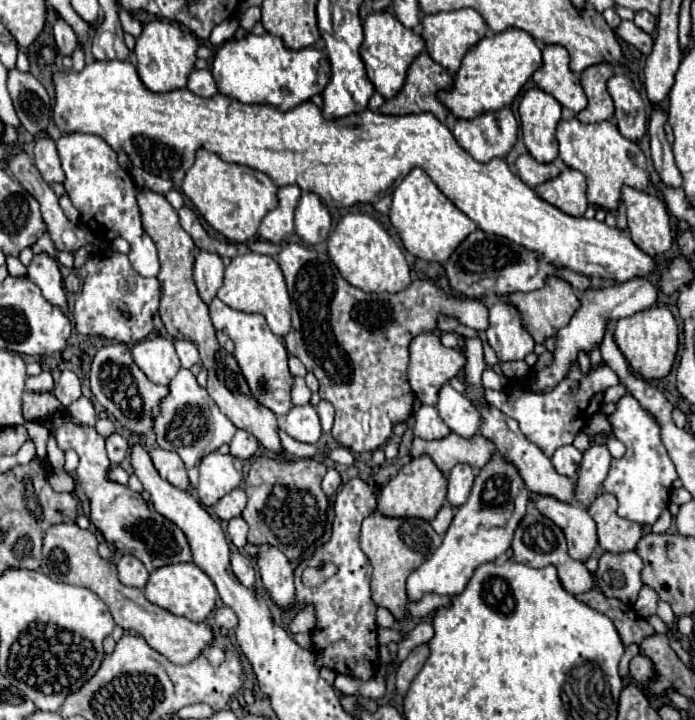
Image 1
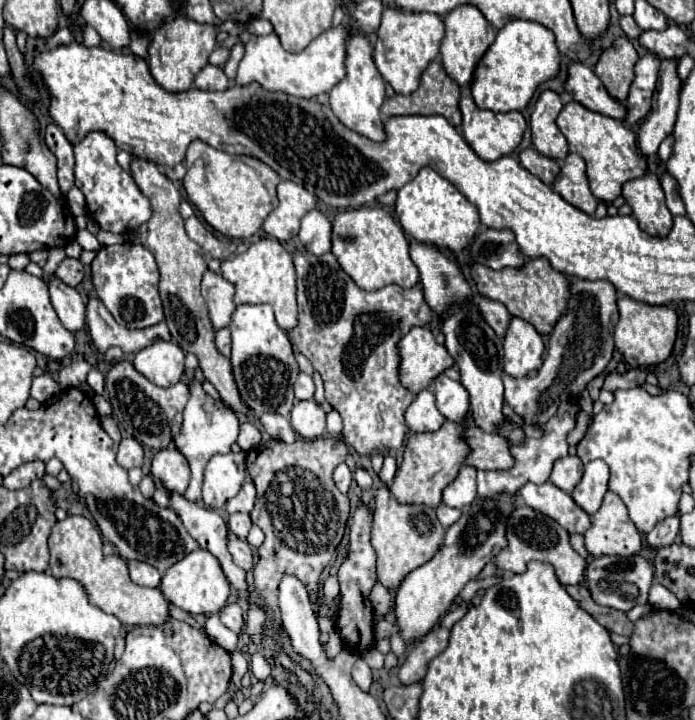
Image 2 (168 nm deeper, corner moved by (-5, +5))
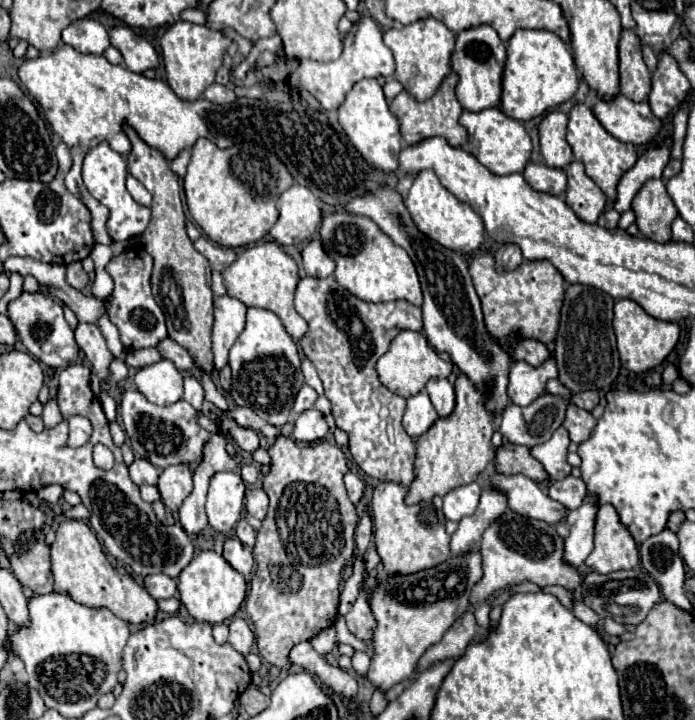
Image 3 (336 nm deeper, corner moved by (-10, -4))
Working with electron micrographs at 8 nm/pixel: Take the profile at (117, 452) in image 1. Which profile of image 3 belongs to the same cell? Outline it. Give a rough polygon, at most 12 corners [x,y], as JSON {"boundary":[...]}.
{"boundary":[[136,458],[132,482],[156,486],[160,472],[148,460]]}

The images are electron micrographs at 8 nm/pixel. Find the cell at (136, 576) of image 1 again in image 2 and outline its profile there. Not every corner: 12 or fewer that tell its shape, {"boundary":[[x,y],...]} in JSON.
{"boundary":[[127,561],[131,581],[159,587],[161,573],[143,563]]}

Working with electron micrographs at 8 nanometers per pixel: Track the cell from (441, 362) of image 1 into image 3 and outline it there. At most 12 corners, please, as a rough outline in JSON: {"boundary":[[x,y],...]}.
{"boundary":[[400,330],[376,374],[402,398],[428,378],[448,378],[444,362],[422,332]]}

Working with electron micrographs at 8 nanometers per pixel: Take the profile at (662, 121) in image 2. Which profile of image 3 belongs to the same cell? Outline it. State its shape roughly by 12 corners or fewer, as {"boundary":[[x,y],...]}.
{"boundary":[[670,144],[650,146],[618,182],[614,208],[632,208],[650,178],[662,178]]}

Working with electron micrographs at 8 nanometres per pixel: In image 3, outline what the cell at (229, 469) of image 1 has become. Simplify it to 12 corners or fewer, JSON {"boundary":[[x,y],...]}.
{"boundary":[[236,472],[210,480],[208,524],[230,534],[242,518],[244,482]]}

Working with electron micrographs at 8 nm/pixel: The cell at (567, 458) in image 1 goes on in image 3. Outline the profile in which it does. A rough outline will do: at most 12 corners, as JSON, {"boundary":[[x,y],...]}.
{"boundary":[[566,476],[548,486],[548,496],[566,510],[586,498],[582,478]]}

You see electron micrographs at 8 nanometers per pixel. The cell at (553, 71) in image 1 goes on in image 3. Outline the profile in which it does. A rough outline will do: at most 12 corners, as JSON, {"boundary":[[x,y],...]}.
{"boundary":[[600,100],[594,114],[620,142],[654,144],[664,124],[650,104]]}

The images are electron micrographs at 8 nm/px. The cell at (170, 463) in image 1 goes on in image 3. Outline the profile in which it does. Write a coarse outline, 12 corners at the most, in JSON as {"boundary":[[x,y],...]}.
{"boundary":[[186,464],[160,472],[158,490],[168,510],[192,492]]}

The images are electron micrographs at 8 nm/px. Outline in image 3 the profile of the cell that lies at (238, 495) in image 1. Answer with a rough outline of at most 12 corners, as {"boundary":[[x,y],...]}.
{"boundary":[[262,488],[246,494],[246,512],[264,520],[268,496]]}

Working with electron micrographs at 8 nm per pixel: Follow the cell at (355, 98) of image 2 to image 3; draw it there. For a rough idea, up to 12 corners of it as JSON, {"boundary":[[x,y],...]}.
{"boundary":[[360,80],[338,120],[360,156],[398,170],[402,136],[382,86]]}

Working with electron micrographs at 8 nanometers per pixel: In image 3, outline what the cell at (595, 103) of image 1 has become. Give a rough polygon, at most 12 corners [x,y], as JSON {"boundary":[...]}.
{"boundary":[[634,30],[620,38],[620,94],[642,102],[650,72]]}

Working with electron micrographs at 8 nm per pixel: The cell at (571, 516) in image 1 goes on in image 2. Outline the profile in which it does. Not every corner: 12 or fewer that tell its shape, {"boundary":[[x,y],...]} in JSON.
{"boundary":[[551,481],[525,483],[519,495],[531,509],[569,533],[585,535],[591,517]]}

